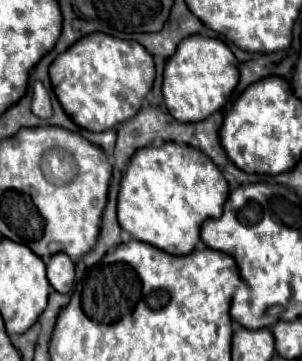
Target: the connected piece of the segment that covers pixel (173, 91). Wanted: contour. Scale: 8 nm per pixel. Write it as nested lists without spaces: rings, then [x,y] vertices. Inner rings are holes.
[[[186,37],[180,41],[176,53],[166,61],[162,95],[170,115],[182,123],[202,121],[214,111],[222,109],[238,83],[238,59],[226,43],[212,37]]]

